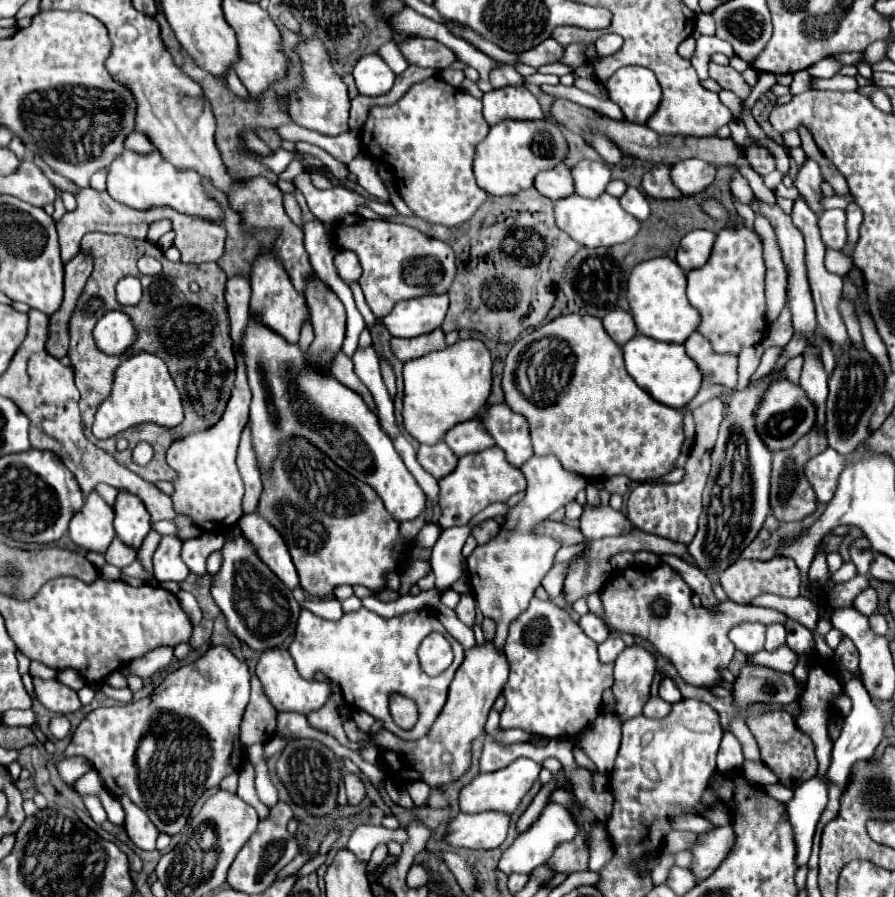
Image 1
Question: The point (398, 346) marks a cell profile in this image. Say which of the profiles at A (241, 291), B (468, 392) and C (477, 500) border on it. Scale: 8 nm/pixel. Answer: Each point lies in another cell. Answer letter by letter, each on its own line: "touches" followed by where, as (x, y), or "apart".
A: apart
B: touches (425, 354)
C: apart

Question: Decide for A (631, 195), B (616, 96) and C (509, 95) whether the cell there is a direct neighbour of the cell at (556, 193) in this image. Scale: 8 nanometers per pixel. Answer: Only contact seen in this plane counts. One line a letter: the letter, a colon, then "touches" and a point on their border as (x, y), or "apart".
A: apart
B: apart
C: apart

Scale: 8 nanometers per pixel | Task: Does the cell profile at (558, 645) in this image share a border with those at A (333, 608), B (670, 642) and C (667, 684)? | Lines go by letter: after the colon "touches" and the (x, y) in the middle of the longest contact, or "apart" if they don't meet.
A: apart
B: apart
C: apart

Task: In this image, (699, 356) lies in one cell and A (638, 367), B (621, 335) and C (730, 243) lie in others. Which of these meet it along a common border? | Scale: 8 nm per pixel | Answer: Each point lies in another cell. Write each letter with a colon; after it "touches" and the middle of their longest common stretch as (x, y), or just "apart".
A: touches (695, 363)
B: apart
C: touches (713, 346)

